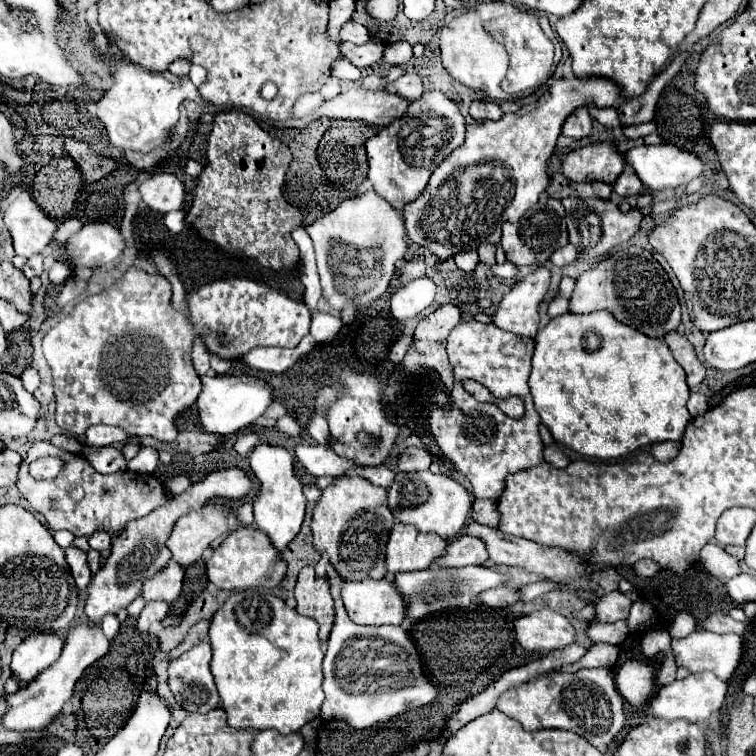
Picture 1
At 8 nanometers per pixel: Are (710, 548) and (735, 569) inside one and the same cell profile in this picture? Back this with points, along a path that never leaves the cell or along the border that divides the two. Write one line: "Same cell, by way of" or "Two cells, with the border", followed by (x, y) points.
Same cell, by way of (722, 558)

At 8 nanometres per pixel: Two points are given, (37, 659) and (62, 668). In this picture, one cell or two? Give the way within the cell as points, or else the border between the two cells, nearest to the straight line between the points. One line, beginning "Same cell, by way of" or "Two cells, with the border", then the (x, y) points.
Two cells, with the border (5, 692), (14, 693), (19, 691), (19, 689), (22, 689), (22, 686), (33, 682), (45, 669), (49, 669), (61, 656), (64, 641)

